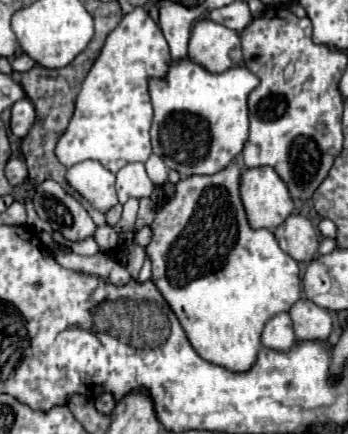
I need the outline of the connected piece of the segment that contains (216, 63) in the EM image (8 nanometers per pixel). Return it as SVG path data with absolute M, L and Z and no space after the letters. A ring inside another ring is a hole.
M210 18L198 20L190 34L188 58L210 72L224 72L236 64L234 50L240 50L240 36Z

